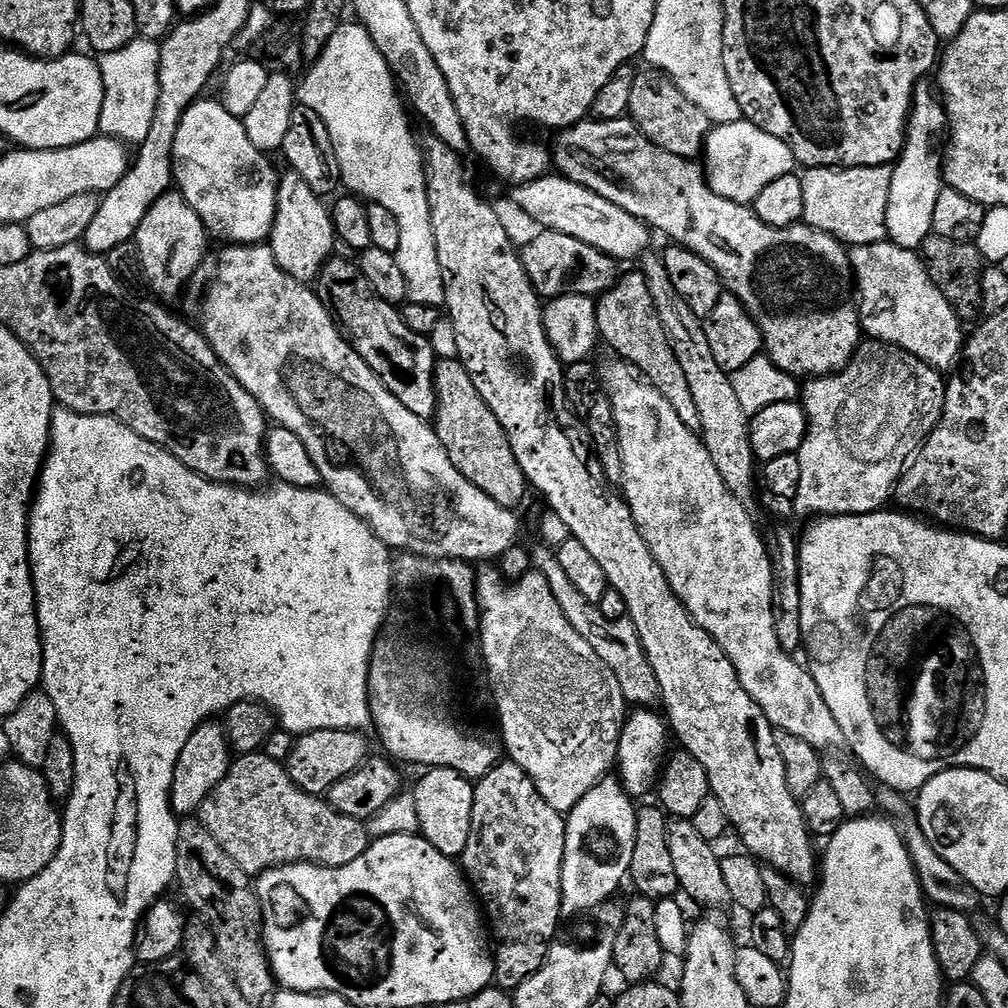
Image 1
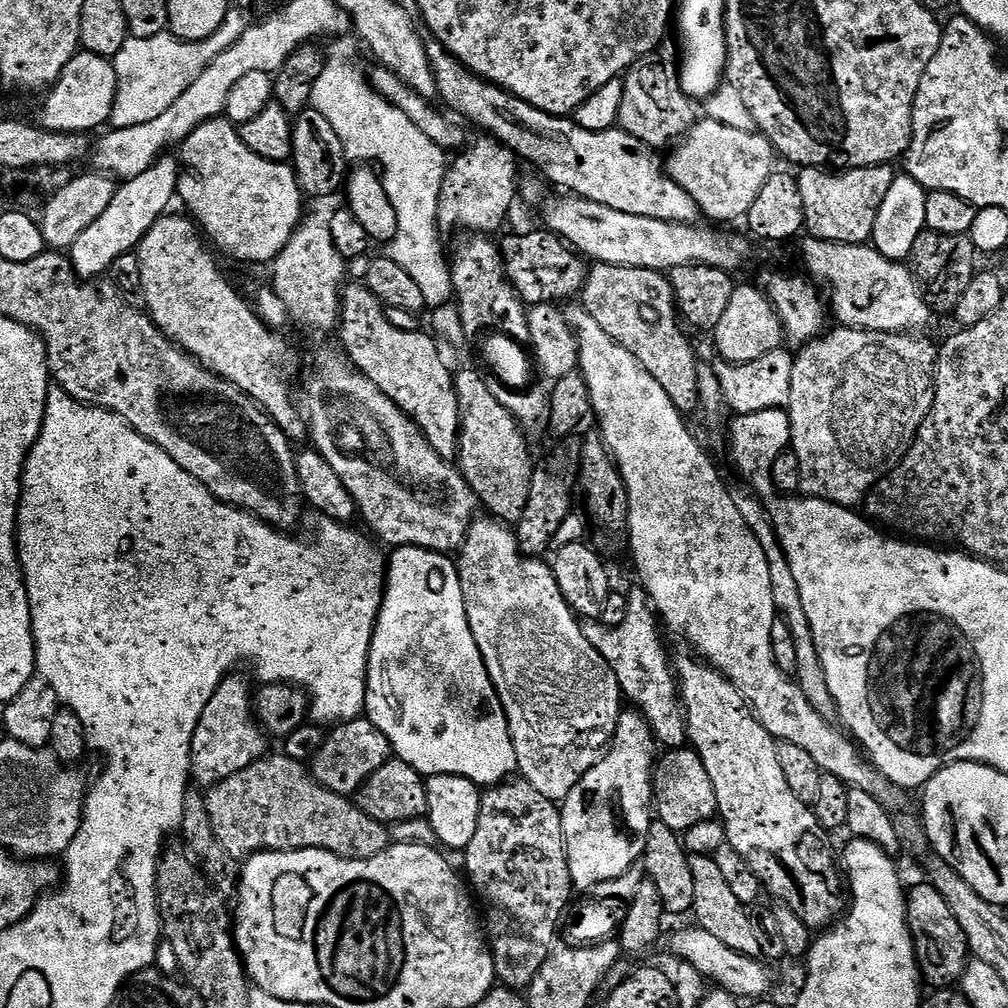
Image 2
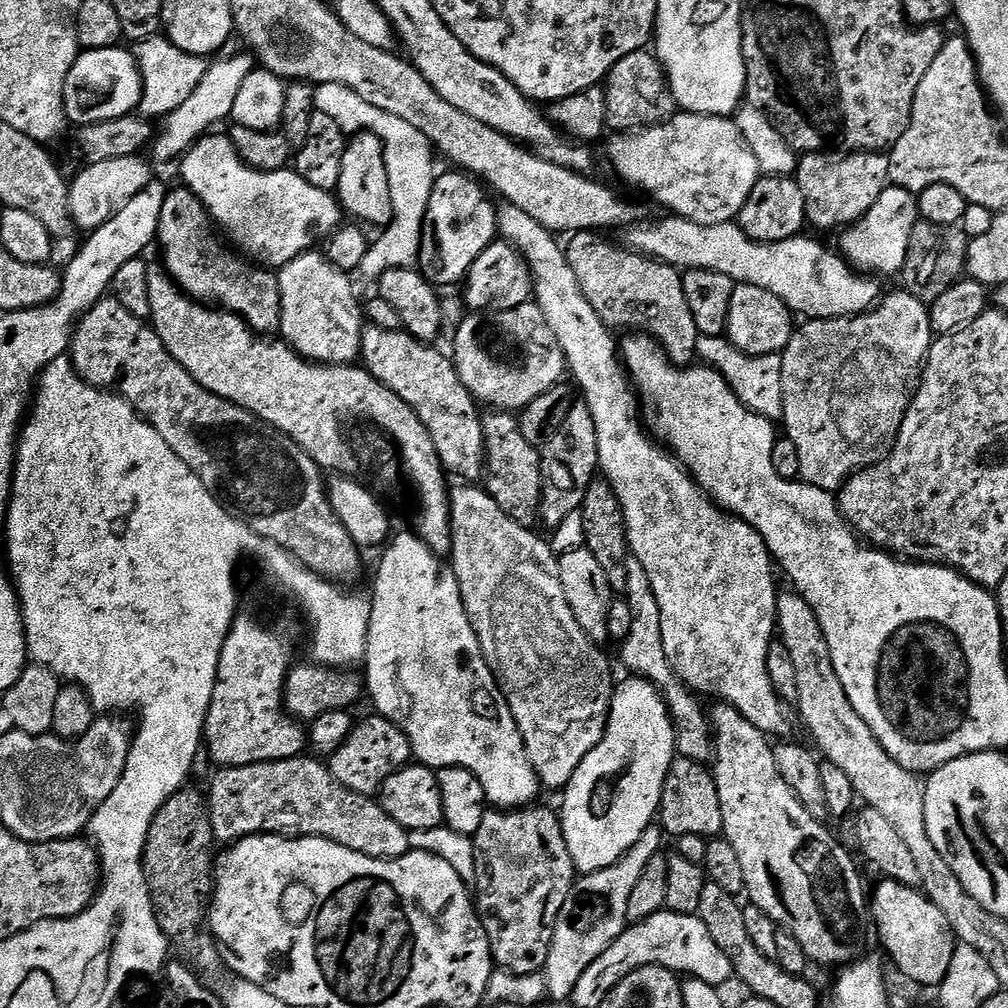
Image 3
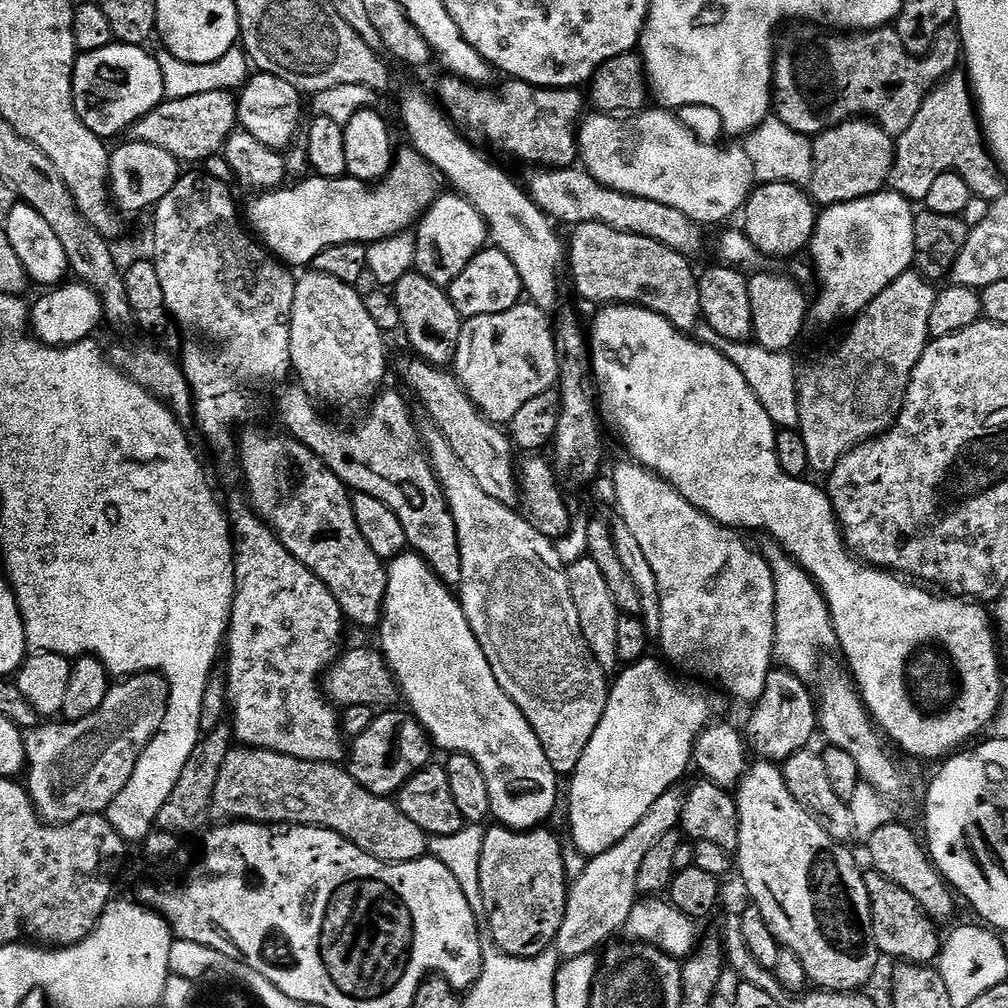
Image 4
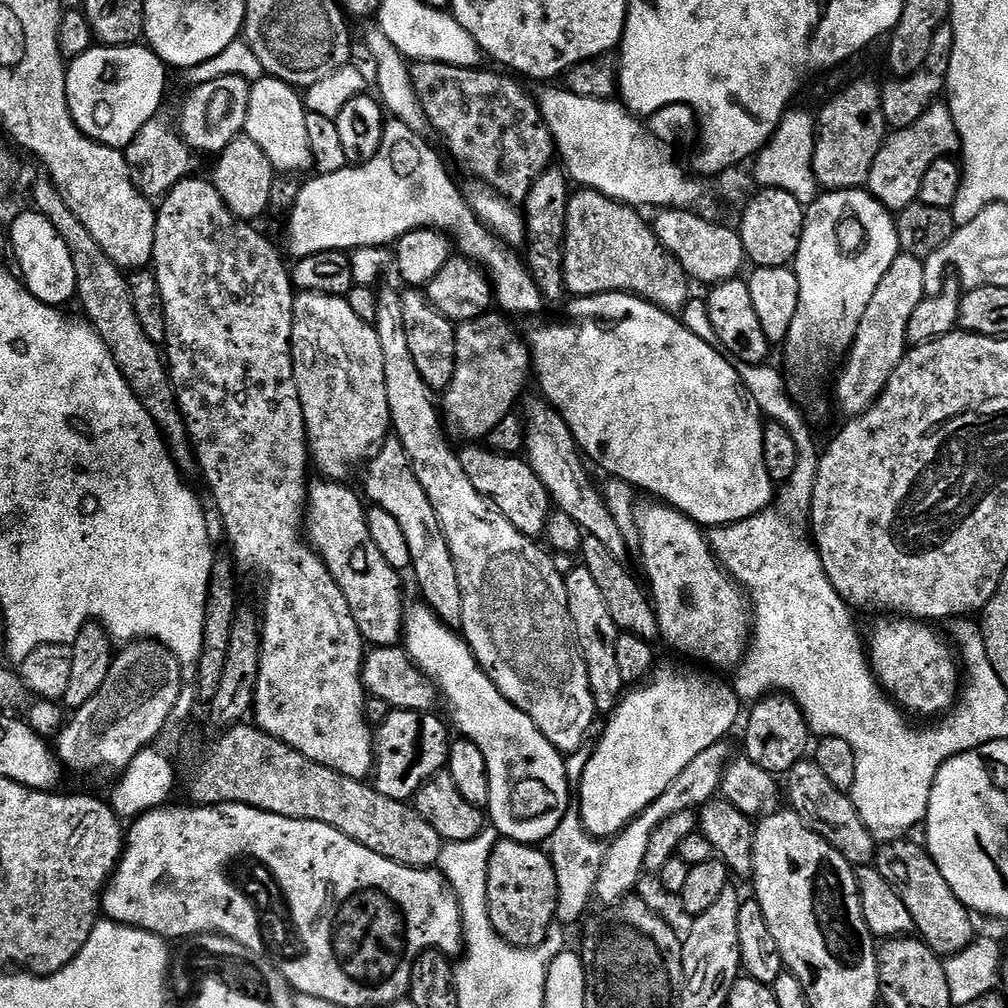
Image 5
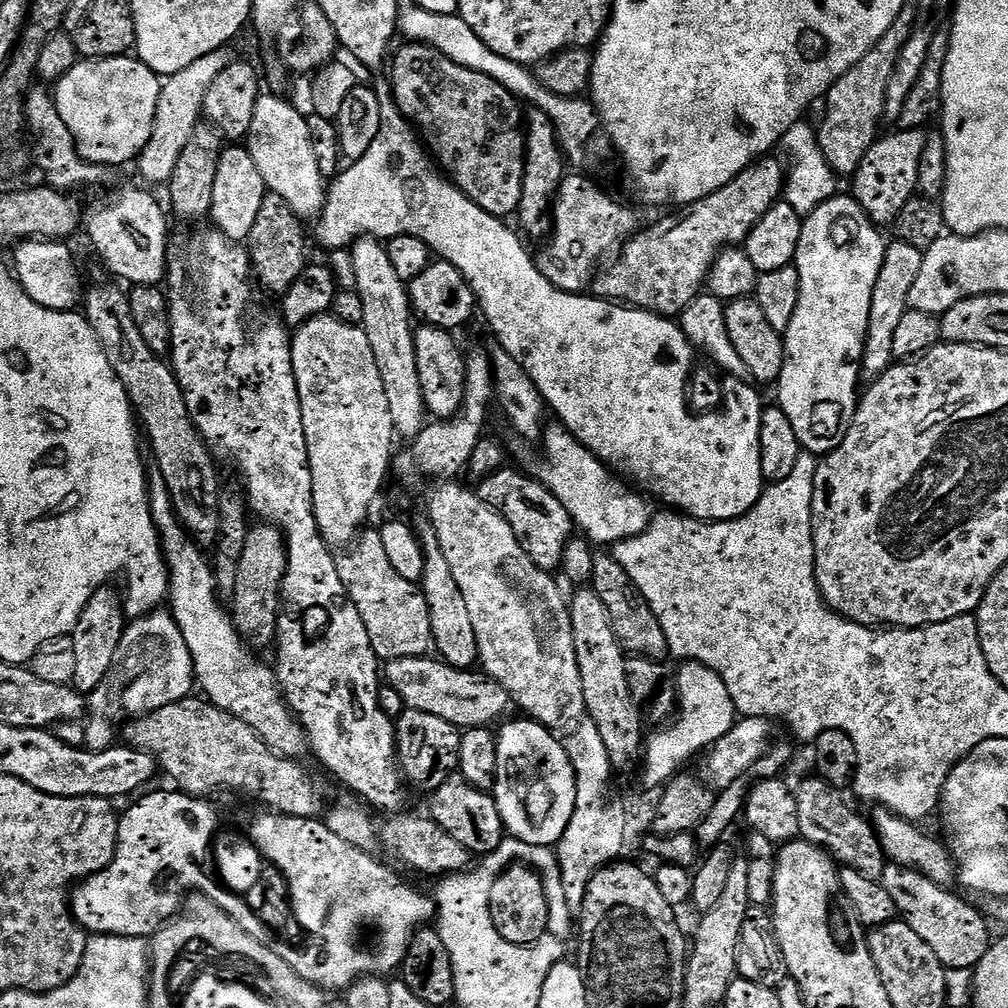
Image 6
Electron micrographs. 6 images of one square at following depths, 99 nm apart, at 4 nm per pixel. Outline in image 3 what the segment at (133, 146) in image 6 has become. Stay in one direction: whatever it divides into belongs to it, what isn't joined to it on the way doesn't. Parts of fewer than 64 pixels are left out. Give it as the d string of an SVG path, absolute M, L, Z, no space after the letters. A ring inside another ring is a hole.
M124 46L106 50L84 50L76 57L70 74L64 79L64 109L73 125L106 122L131 116L140 107L144 83L135 55Z

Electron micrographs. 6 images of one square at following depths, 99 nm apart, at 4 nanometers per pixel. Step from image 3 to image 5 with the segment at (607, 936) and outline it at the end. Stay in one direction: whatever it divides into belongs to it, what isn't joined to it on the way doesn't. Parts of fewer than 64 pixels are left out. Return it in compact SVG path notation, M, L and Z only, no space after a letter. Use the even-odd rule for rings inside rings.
M721 742L710 746L710 750L702 750L702 754L698 754L698 758L694 758L694 762L690 762L690 766L686 766L686 770L682 770L682 774L678 774L678 778L674 778L674 782L670 782L670 786L666 786L666 790L662 790L662 794L658 794L654 802L650 802L650 806L646 806L646 810L642 810L639 816L631 820L619 836L607 845L604 865L598 874L594 895L597 901L601 900L601 905L618 904L635 893L632 891L635 890L636 883L639 882L640 876L645 875L646 842L650 842L650 834L654 834L654 830L658 830L658 826L666 822L666 818L673 814L699 810L709 800L717 799L720 783L724 781L724 769L730 763L726 745L727 743Z

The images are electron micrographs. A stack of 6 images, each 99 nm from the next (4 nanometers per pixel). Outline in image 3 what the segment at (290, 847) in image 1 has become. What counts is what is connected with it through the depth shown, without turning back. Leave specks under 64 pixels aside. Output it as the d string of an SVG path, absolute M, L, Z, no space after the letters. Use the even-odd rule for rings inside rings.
M301 754L289 760L258 762L237 768L220 768L217 773L212 780L212 793L209 791L206 799L212 823L212 835L219 843L221 840L221 845L231 845L241 840L243 836L275 834L326 838L338 846L346 846L346 850L354 850L358 854L379 860L397 860L410 851L408 831L398 826L398 822L394 822L394 818L390 818L386 810L382 810L380 803L371 796L363 796L354 790L346 790L346 786L342 786L334 778L327 763L311 755Z

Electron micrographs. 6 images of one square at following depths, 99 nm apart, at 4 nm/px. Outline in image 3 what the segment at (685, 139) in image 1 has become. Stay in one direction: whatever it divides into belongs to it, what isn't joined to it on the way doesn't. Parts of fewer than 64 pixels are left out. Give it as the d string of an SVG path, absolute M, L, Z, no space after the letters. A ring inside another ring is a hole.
M648 50L626 54L610 69L603 85L606 94L606 125L613 133L652 128L677 115L678 105L660 60Z

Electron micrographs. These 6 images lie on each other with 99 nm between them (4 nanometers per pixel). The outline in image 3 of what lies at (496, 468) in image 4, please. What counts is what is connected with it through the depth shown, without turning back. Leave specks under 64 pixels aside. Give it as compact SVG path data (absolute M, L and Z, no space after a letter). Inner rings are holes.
M371 326L364 329L363 367L378 382L390 386L422 418L426 430L430 430L430 438L434 438L445 473L460 476L456 478L464 482L476 482L486 468L482 412L462 378L458 378L455 363L445 353L444 356L436 346L416 340L403 330L387 332Z

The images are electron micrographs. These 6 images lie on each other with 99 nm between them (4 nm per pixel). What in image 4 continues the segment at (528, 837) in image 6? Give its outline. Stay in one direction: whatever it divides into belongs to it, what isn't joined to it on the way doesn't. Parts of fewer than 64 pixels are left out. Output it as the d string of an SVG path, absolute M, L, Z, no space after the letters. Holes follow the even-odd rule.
M411 550L395 556L387 570L388 585L378 625L378 648L396 677L403 699L404 696L408 699L407 707L437 749L445 748L445 753L469 756L478 762L478 770L482 770L482 778L486 778L486 790L490 790L490 806L497 825L517 830L541 827L555 808L558 774L550 766L540 740L526 722L522 710L498 686L488 659L466 622L459 599L448 593L449 585Z

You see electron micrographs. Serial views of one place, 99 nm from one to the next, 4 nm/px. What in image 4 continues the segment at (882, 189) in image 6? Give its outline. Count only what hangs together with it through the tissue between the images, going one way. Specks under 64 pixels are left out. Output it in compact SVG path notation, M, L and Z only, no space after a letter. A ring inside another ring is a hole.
M960 70L945 76L932 89L922 102L922 110L918 110L914 122L910 122L908 129L895 141L886 184L891 191L905 196L908 201L922 202L934 178L943 172L957 172L966 186L970 186L973 197L991 202L1005 195L1005 177L986 147L969 81Z

